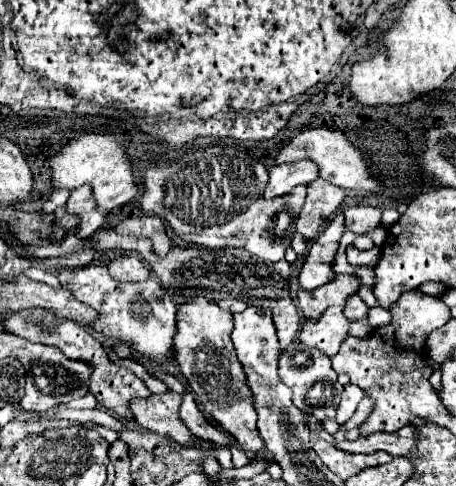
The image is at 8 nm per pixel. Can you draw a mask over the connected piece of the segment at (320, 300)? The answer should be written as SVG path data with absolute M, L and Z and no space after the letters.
M336 274L328 284L314 290L298 290L298 304L308 320L316 320L328 306L344 306L348 294L358 290L354 276Z

